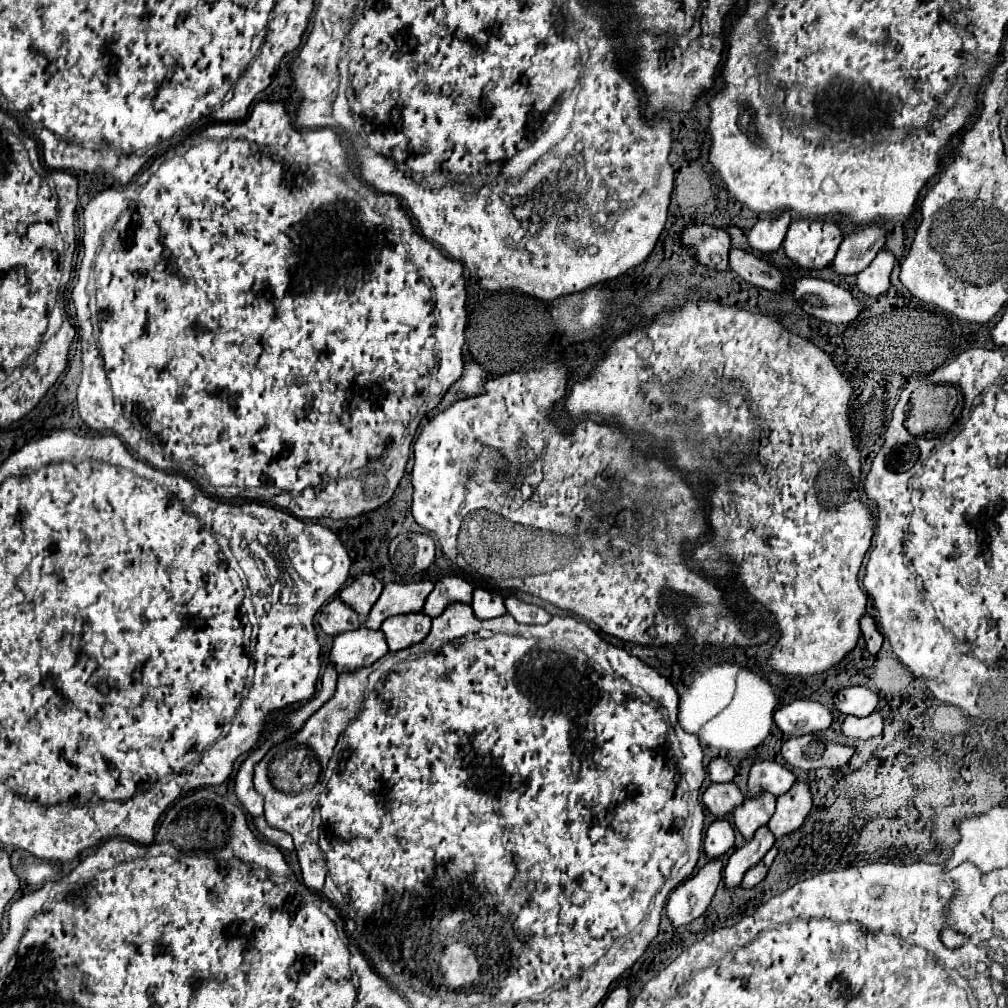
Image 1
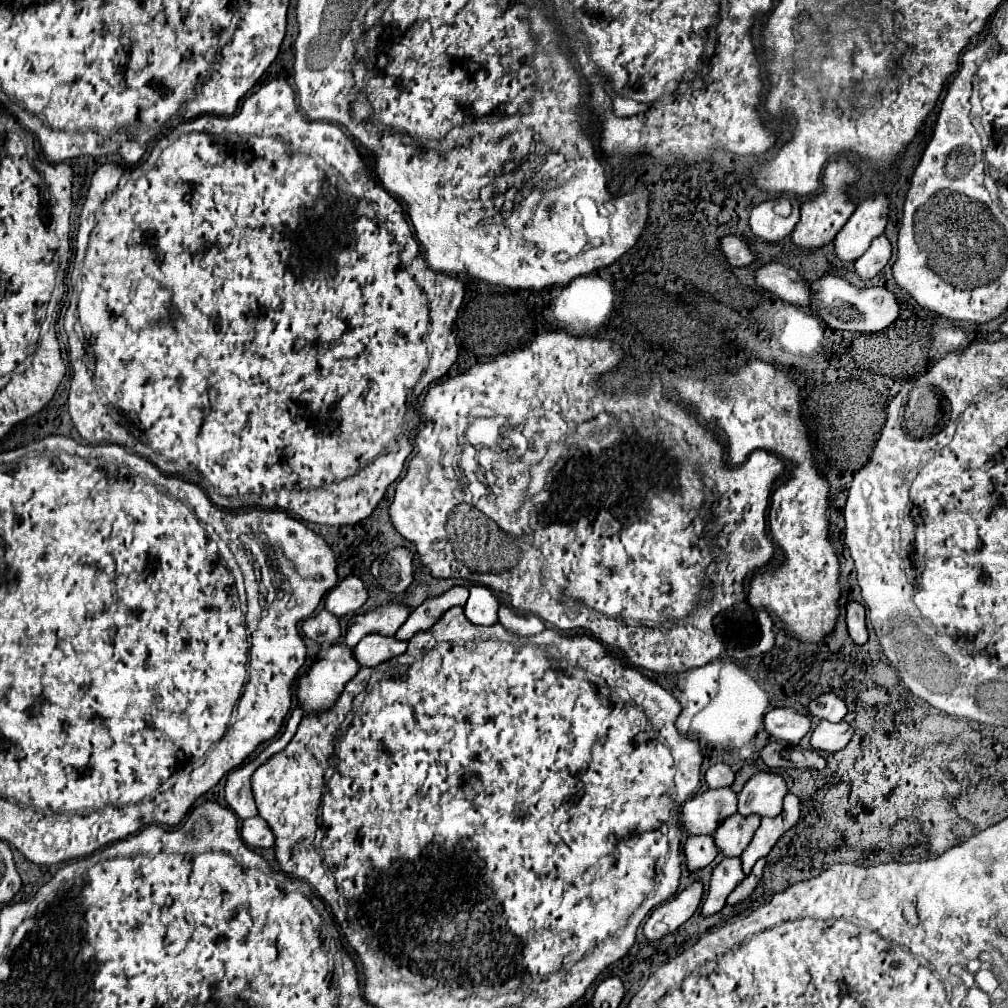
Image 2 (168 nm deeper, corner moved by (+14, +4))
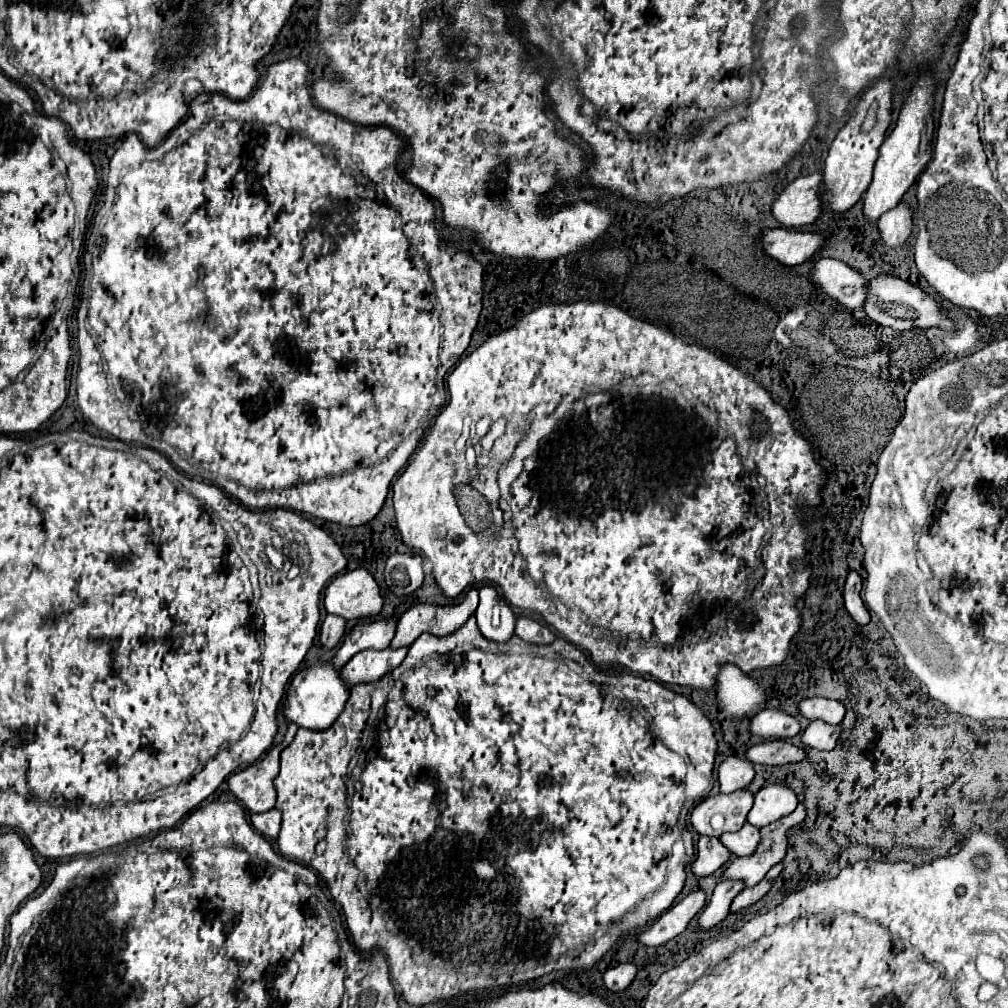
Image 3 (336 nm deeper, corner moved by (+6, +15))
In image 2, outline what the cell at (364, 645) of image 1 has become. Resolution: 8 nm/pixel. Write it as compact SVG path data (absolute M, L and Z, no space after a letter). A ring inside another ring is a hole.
M332 643L328 649L320 649L316 663L310 667L306 675L298 681L298 701L304 707L304 715L310 711L324 711L334 705L338 695L342 693L344 685L358 673L358 661L352 655L352 649L348 649L344 643Z

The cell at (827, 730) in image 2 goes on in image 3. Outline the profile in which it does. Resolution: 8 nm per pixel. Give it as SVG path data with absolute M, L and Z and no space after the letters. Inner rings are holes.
M810 722L810 726L800 734L804 748L816 750L832 750L840 736L840 726L830 726L826 722Z

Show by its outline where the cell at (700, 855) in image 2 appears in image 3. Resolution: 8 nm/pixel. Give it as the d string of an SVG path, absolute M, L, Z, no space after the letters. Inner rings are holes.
M702 836L698 840L696 860L690 864L690 868L692 868L692 872L696 876L710 876L722 864L726 864L728 858L730 858L730 852L724 848L724 844L720 844L718 838L706 838L706 836Z

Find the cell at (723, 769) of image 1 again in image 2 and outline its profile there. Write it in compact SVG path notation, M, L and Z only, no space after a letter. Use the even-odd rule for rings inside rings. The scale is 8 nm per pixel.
M716 763L712 765L706 775L704 775L708 787L718 789L718 787L730 787L734 781L734 771L726 763Z

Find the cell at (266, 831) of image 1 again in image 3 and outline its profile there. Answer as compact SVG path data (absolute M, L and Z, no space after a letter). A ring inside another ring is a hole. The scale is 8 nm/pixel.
M272 808L272 810L268 810L268 812L262 812L262 814L252 814L250 816L250 822L252 822L252 826L262 834L262 836L266 836L266 838L270 838L270 840L274 840L276 836L278 836L278 832L280 832L280 812L276 810L276 808Z

